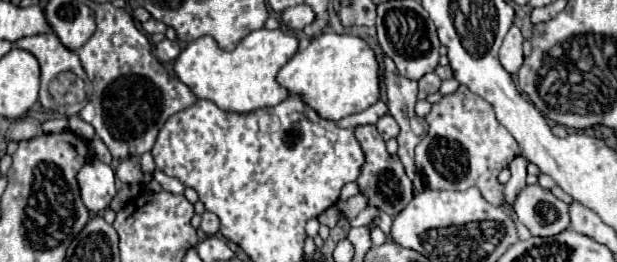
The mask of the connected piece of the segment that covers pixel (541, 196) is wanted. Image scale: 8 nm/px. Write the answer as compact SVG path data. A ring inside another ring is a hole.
M539 184L525 186L515 198L515 216L533 236L559 234L569 226L569 206Z

